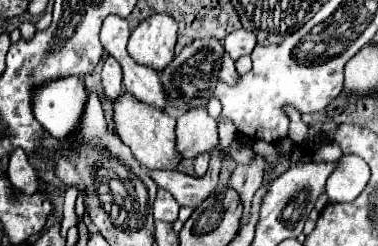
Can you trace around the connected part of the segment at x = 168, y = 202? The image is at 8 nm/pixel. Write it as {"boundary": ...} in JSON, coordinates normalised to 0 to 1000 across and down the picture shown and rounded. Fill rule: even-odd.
{"boundary":[[[421,764],[415,797],[410,797],[410,829],[405,829],[410,894],[463,902],[468,894],[468,862],[474,862],[474,829],[458,805],[458,789],[442,780],[442,772],[431,772],[431,764]]]}

